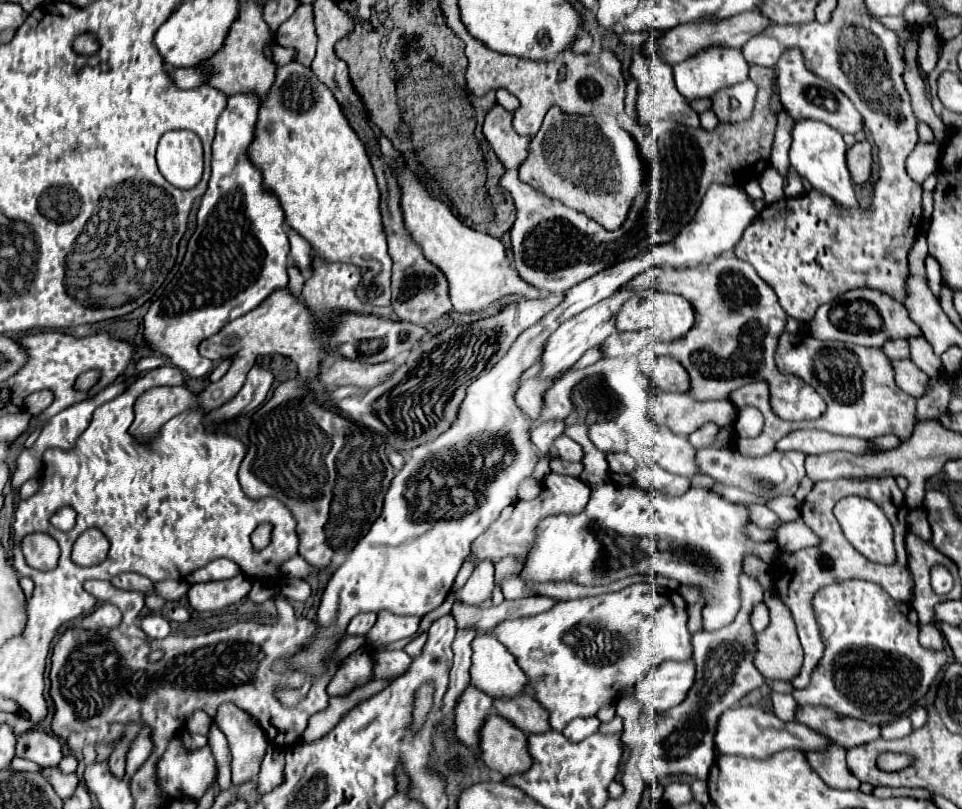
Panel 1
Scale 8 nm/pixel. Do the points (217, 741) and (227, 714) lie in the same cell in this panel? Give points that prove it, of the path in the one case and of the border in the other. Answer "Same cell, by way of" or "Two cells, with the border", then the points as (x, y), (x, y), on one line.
Two cells, with the border (213, 722), (216, 723), (218, 729), (227, 737), (230, 746), (233, 757), (231, 764), (231, 780), (233, 784)

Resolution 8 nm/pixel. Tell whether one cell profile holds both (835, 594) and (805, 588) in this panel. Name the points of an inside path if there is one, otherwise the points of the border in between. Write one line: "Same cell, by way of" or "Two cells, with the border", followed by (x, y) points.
Two cells, with the border (825, 648), (820, 626), (816, 621), (813, 608), (814, 597), (820, 589), (848, 579), (861, 579), (877, 583), (890, 597)

